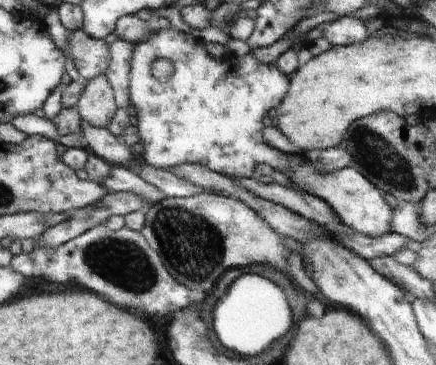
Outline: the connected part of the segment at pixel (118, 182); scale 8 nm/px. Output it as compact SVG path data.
M114 166L109 177L103 181L111 192L137 192L141 194L153 207L159 203L164 196L158 186L145 181L139 174L131 168L124 166Z

